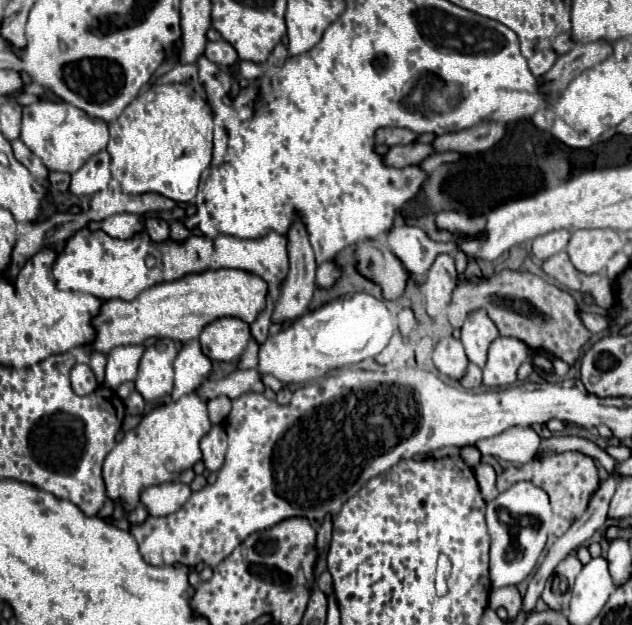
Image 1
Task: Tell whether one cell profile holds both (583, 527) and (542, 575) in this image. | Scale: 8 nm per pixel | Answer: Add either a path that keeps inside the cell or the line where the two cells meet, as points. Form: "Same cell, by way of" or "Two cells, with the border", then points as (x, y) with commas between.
Same cell, by way of (560, 550)

